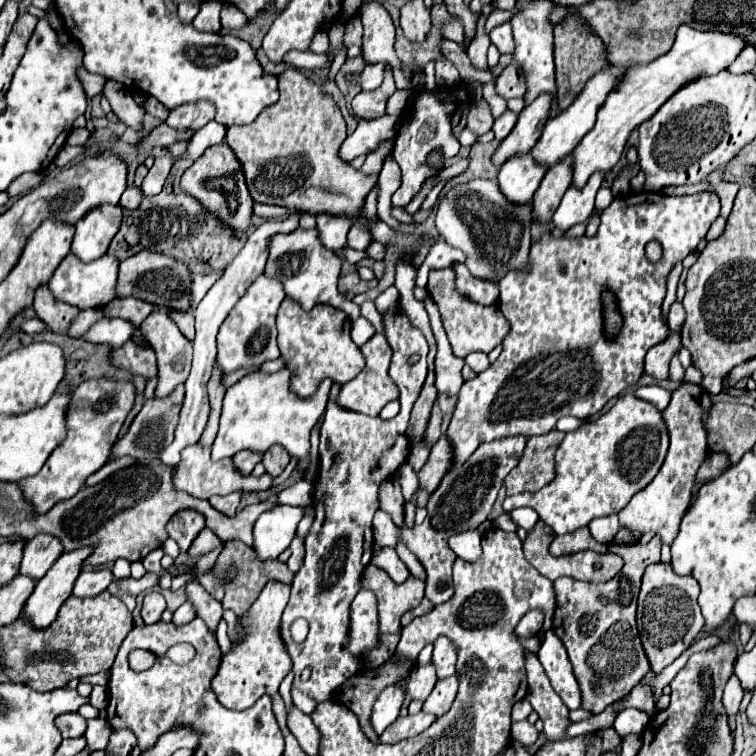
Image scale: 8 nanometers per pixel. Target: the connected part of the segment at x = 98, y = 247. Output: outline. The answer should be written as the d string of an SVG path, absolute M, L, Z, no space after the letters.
M101 205L89 211L75 225L75 237L71 253L81 261L91 263L107 253L107 247L121 225L121 207L119 205Z

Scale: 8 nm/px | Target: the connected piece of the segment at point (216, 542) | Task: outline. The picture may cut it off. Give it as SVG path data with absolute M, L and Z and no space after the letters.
M207 527L195 537L195 541L191 543L191 547L189 547L189 557L191 559L197 559L197 557L201 557L201 555L207 555L209 551L213 551L215 547L219 547L219 545L223 545L223 541L221 539L217 539L217 535L213 535L213 531L209 531Z

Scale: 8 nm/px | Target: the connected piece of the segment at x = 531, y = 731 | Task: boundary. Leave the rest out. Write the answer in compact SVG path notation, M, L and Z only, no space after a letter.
M519 721L519 723L511 725L511 737L521 741L523 745L533 745L539 737L539 731L529 721Z

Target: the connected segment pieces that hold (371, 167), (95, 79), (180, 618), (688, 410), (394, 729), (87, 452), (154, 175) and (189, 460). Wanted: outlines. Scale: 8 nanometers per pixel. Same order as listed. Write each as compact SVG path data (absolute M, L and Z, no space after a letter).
M383 141L377 151L373 151L373 153L367 155L367 159L365 159L363 167L361 167L361 173L363 175L375 175L375 173L379 173L381 171L381 165L389 157L389 153L391 153L391 149L389 149L387 141Z
M81 69L81 75L79 75L79 77L81 77L83 85L85 85L85 91L87 91L87 97L89 97L89 99L101 93L103 83L105 83L105 77L101 77L101 75L93 75L93 73L87 73L85 69Z
M183 603L183 605L173 613L173 623L185 625L185 623L189 623L195 615L197 615L197 613L195 613L193 605L191 605L191 603Z
M683 383L679 389L671 393L671 401L667 409L663 409L663 421L669 431L669 451L665 457L663 467L659 469L657 477L649 487L641 489L629 505L619 513L621 527L627 527L631 531L643 533L655 533L663 539L663 543L671 545L677 531L681 517L689 509L693 487L695 487L695 473L703 459L707 457L707 435L705 435L705 423L703 415L709 413L713 407L711 395L705 393L703 387L695 383Z
M423 711L417 715L399 717L393 725L389 725L389 729L383 731L381 743L399 743L407 737L415 737L421 731L425 731L433 721L435 721L435 715L427 715Z
M89 379L73 389L71 403L67 407L67 437L49 455L47 463L37 475L19 483L23 497L33 505L33 511L45 513L55 503L73 497L85 485L85 479L109 461L111 445L115 443L119 429L133 407L133 399L135 387L129 381Z
M157 157L155 159L155 165L149 169L149 173L141 185L145 195L157 195L163 189L163 183L165 183L165 177L169 175L171 165L173 165L173 157Z
M191 445L187 449L183 449L181 453L181 463L173 469L173 485L177 491L185 491L193 497L199 499L209 499L211 495L229 495L233 491L261 491L261 489L269 489L273 483L271 475L261 475L261 477L243 477L231 463L231 459L221 459L221 461L213 461L209 455L209 449L201 447L201 445Z

